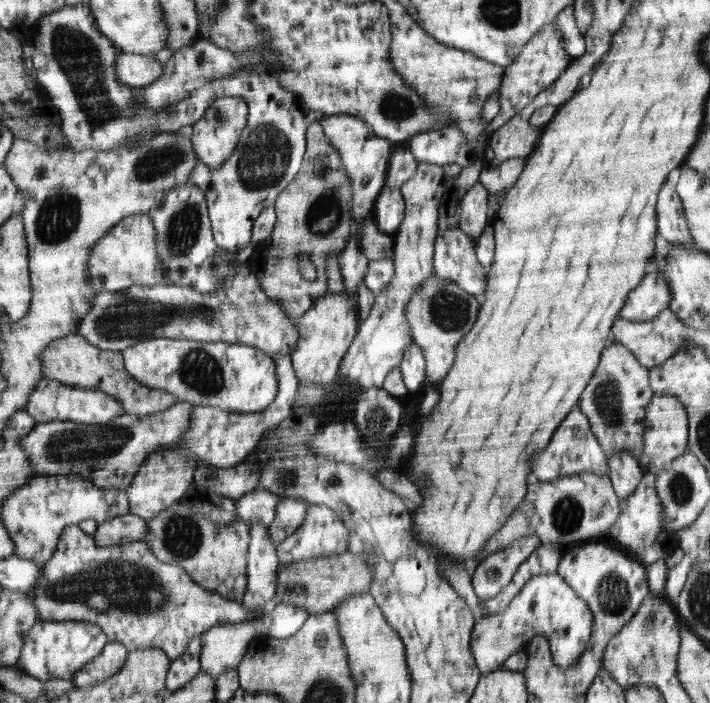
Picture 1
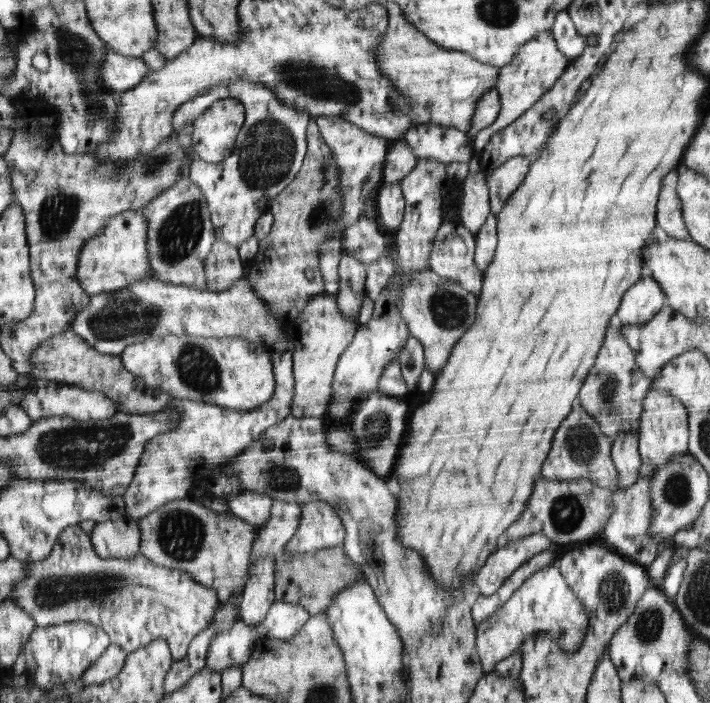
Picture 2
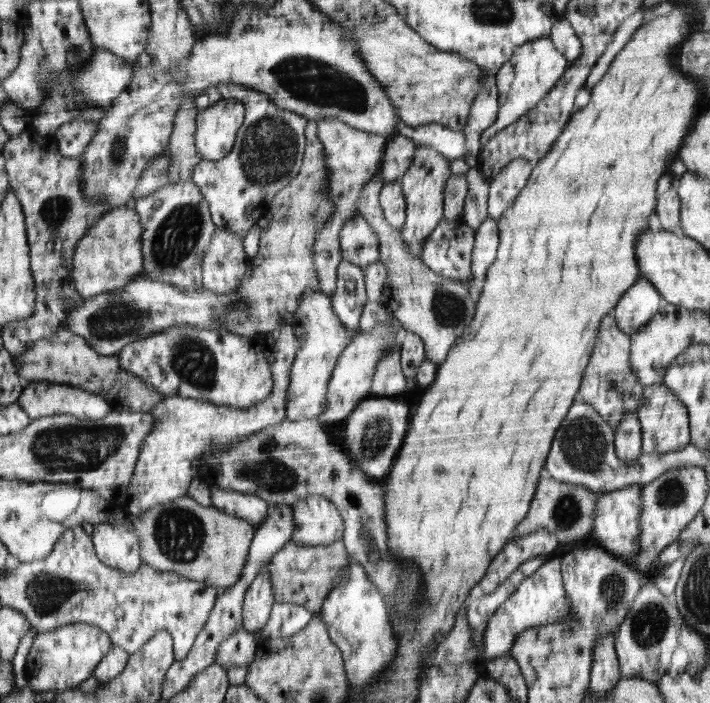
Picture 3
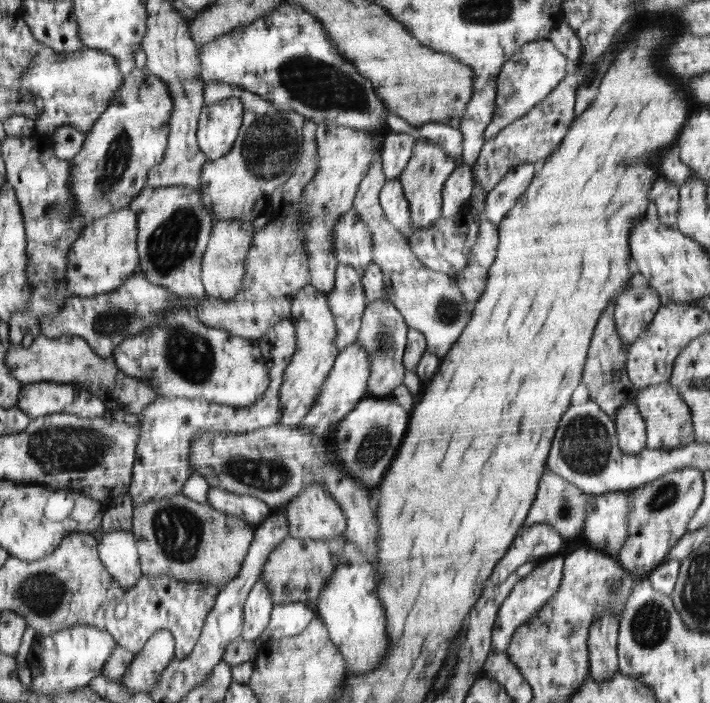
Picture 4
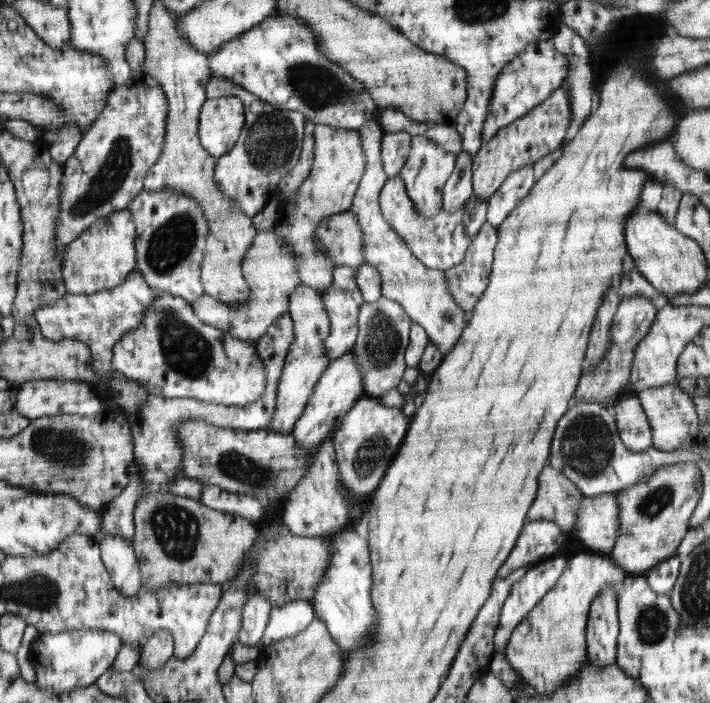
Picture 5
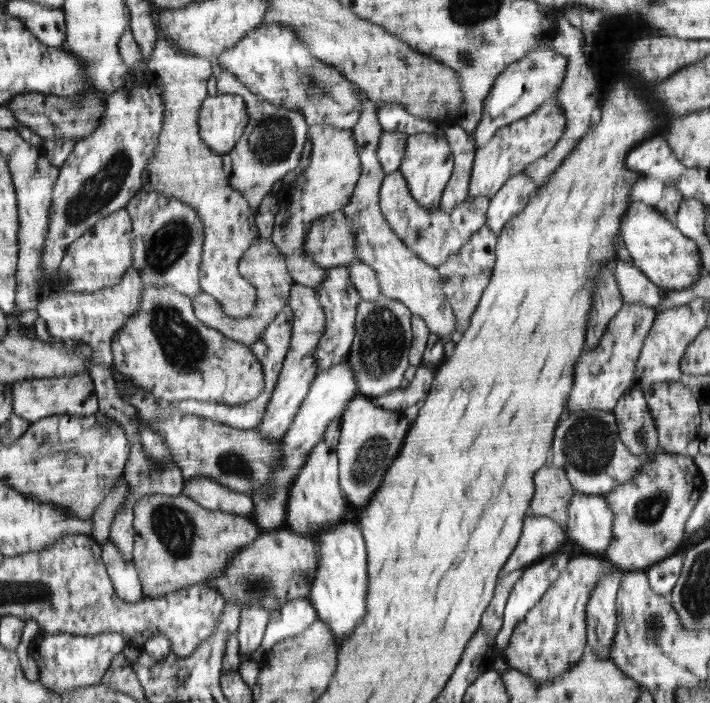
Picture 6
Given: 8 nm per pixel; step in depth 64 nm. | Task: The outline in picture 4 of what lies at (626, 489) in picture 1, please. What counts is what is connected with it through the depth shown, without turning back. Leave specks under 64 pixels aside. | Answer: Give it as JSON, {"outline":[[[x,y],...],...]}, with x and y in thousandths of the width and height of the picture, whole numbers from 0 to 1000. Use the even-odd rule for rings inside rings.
{"outline":[[[886,572],[869,583],[866,612],[875,643],[899,646],[910,639],[910,607],[894,572]]]}

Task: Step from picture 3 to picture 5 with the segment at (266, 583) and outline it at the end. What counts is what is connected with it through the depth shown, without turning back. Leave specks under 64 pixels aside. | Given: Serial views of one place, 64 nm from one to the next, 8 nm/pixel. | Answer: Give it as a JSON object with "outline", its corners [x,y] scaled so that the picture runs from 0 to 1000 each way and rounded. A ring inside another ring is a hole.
{"outline":[[[366,844],[348,849],[342,862],[342,890],[334,910],[346,919],[363,917],[380,882],[382,863],[382,856]]]}

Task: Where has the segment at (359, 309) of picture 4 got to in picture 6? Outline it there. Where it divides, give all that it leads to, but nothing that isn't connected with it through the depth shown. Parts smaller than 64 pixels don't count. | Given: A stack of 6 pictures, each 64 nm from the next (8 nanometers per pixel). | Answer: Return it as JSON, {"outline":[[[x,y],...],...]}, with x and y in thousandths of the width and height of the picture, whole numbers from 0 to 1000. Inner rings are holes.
{"outline":[[[487,380],[462,381],[461,395],[442,413],[449,421],[451,435],[461,451],[458,475],[449,484],[445,499],[442,499],[445,518],[448,518],[449,526],[455,529],[455,526],[466,525],[468,521],[489,512],[503,471],[500,452],[508,422],[499,410],[499,404],[493,401],[493,388]]]}

